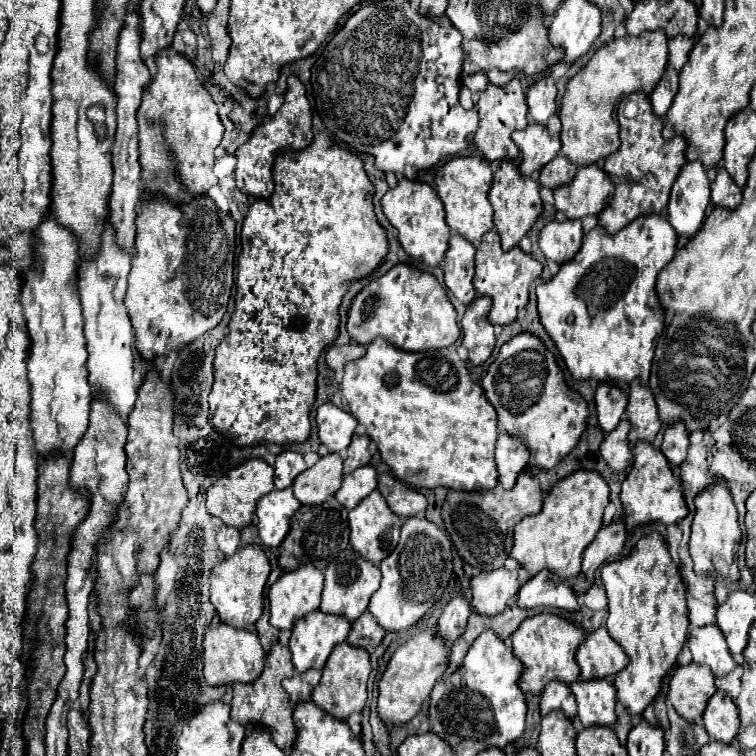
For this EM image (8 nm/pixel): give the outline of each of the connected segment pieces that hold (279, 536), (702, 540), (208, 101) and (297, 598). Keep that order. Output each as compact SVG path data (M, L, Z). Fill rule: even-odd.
M292 487L274 489L258 501L258 533L264 545L276 549L290 529L290 517L300 507L300 501L294 497Z
M720 479L720 481L714 481L714 485L708 485L704 491L700 491L694 497L694 505L696 505L696 515L694 515L694 521L692 521L690 555L694 559L696 575L712 573L714 571L712 557L718 555L718 557L726 559L726 563L730 565L730 577L734 581L738 581L740 575L736 575L736 551L740 547L742 529L740 529L740 523L738 523L738 511L736 511L728 481Z
M172 47L162 49L156 55L156 75L144 87L142 105L138 109L139 161L142 163L144 189L162 193L174 203L184 203L184 201L190 201L194 195L208 193L208 189L218 183L214 175L214 149L222 141L222 135L224 135L224 125L218 119L216 103L212 101L212 95L198 79L194 65L176 49Z
M314 565L286 571L268 591L270 623L278 629L292 629L294 621L320 607L324 575Z

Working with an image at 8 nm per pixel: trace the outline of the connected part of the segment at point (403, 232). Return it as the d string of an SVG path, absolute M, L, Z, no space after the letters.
M400 179L398 185L382 197L382 209L384 209L384 215L388 217L388 221L396 227L398 239L400 239L404 251L412 259L422 261L428 267L436 267L444 259L450 229L446 225L442 201L430 185L410 181L410 179Z

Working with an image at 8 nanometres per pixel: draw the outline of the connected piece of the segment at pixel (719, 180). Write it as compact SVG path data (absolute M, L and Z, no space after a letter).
M724 167L718 169L716 181L712 183L712 203L734 209L742 201L742 187L738 187Z

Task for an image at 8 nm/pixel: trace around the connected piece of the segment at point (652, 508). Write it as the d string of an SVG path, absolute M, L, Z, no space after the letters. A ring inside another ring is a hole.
M638 441L632 447L632 453L634 453L634 465L628 477L624 479L622 493L620 493L628 531L634 531L634 527L652 521L660 521L664 525L680 523L688 515L688 507L682 497L682 481L670 469L670 463L664 457L664 453L646 441Z

